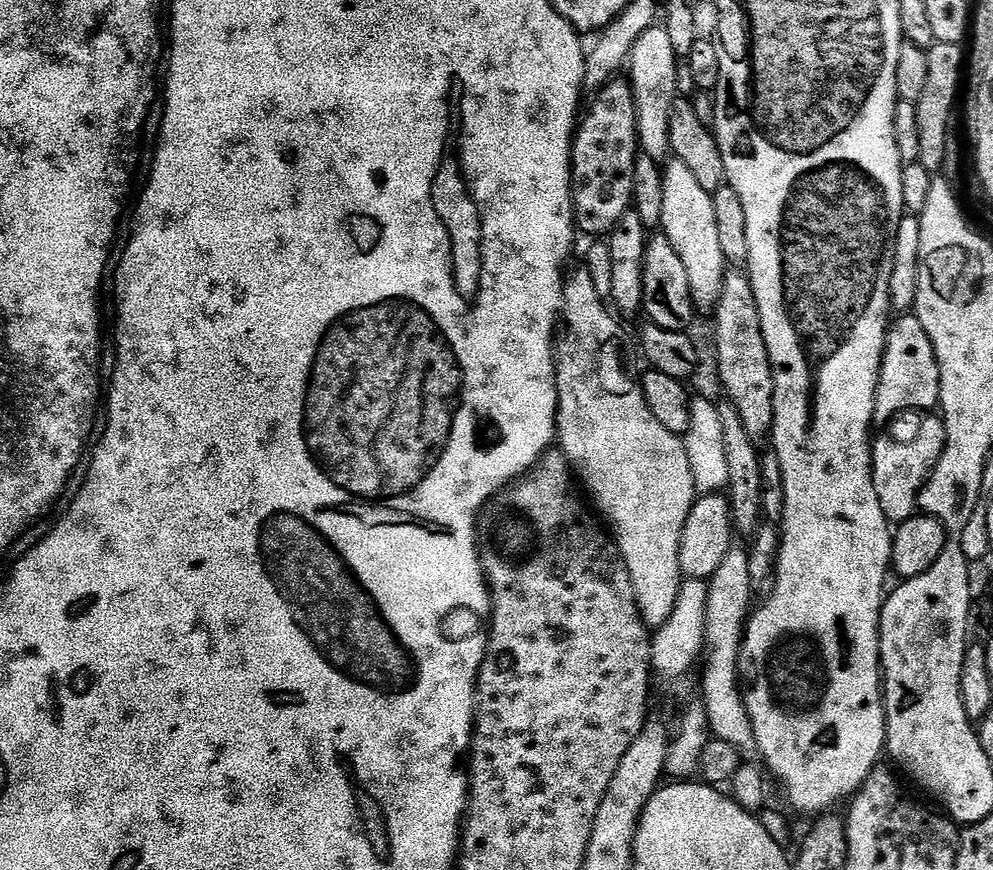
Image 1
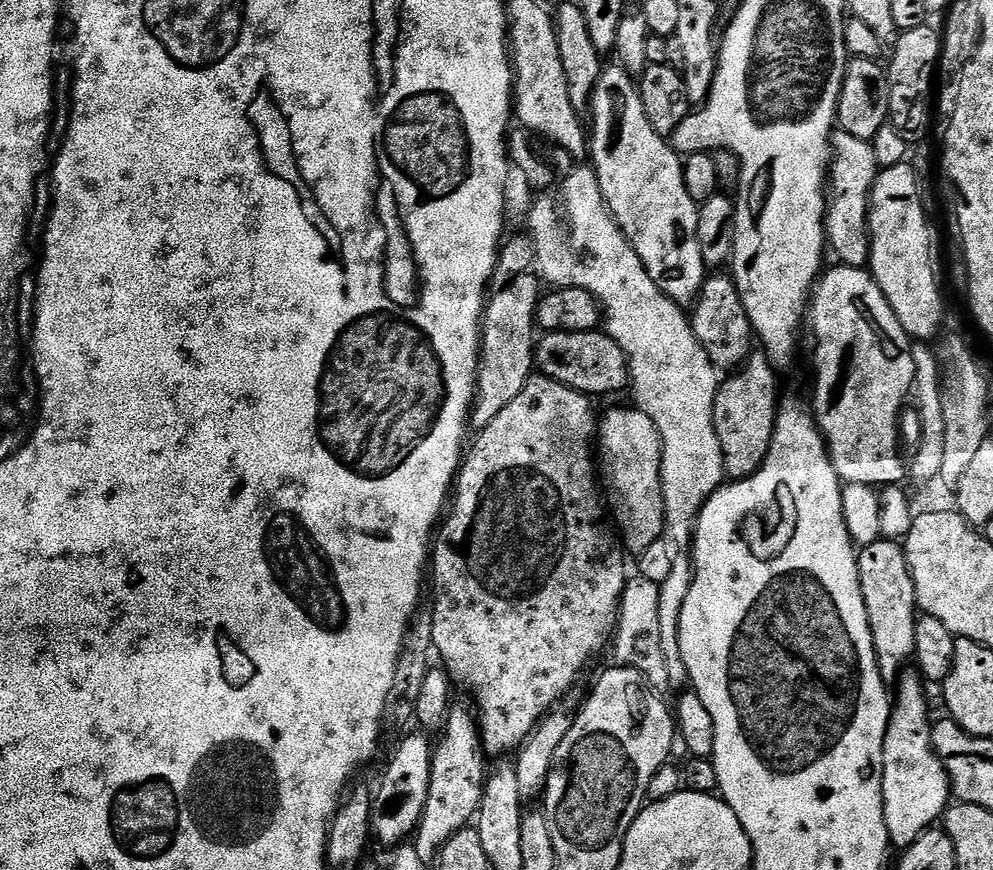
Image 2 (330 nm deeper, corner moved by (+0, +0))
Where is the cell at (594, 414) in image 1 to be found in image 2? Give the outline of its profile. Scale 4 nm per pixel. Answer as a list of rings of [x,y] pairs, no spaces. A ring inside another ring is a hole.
[[[612,408],[598,420],[598,476],[606,493],[606,504],[610,509],[611,519],[616,519],[615,527],[620,527],[622,544],[629,553],[645,552],[654,542],[665,535],[664,499],[660,490],[660,435],[650,418],[642,414],[639,408]]]

